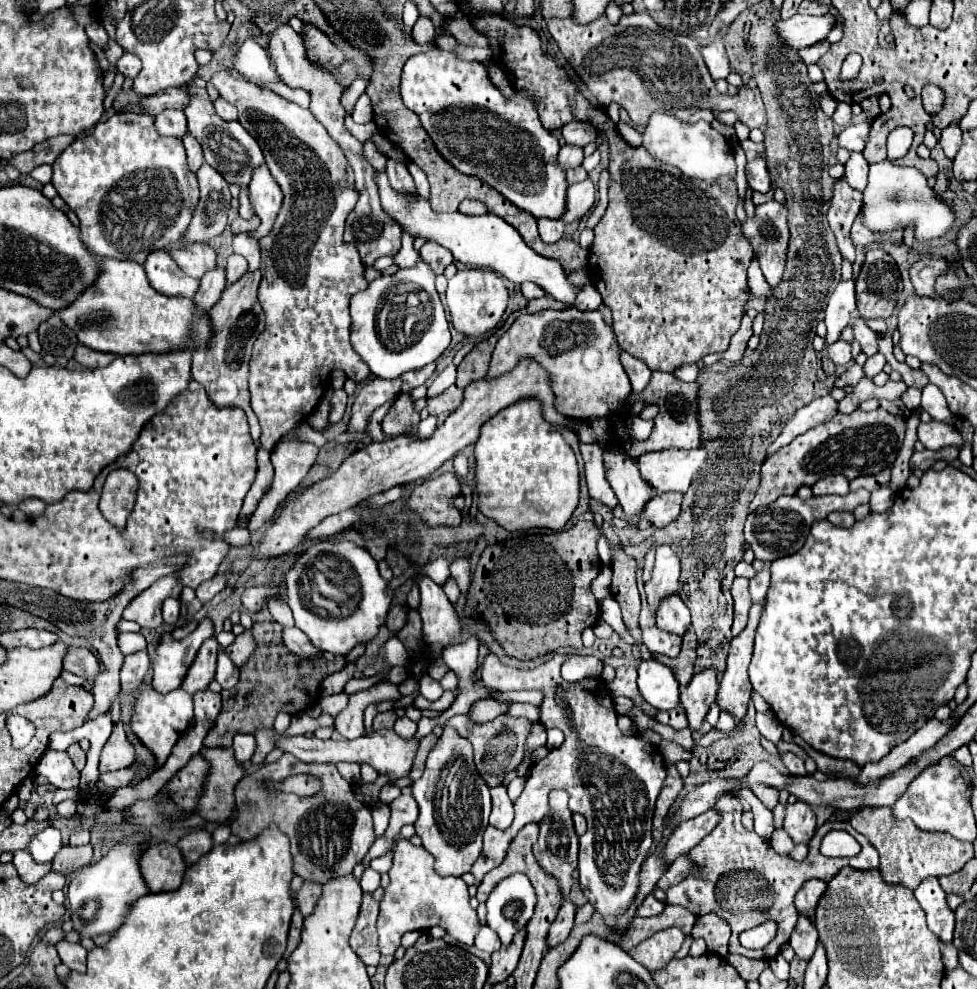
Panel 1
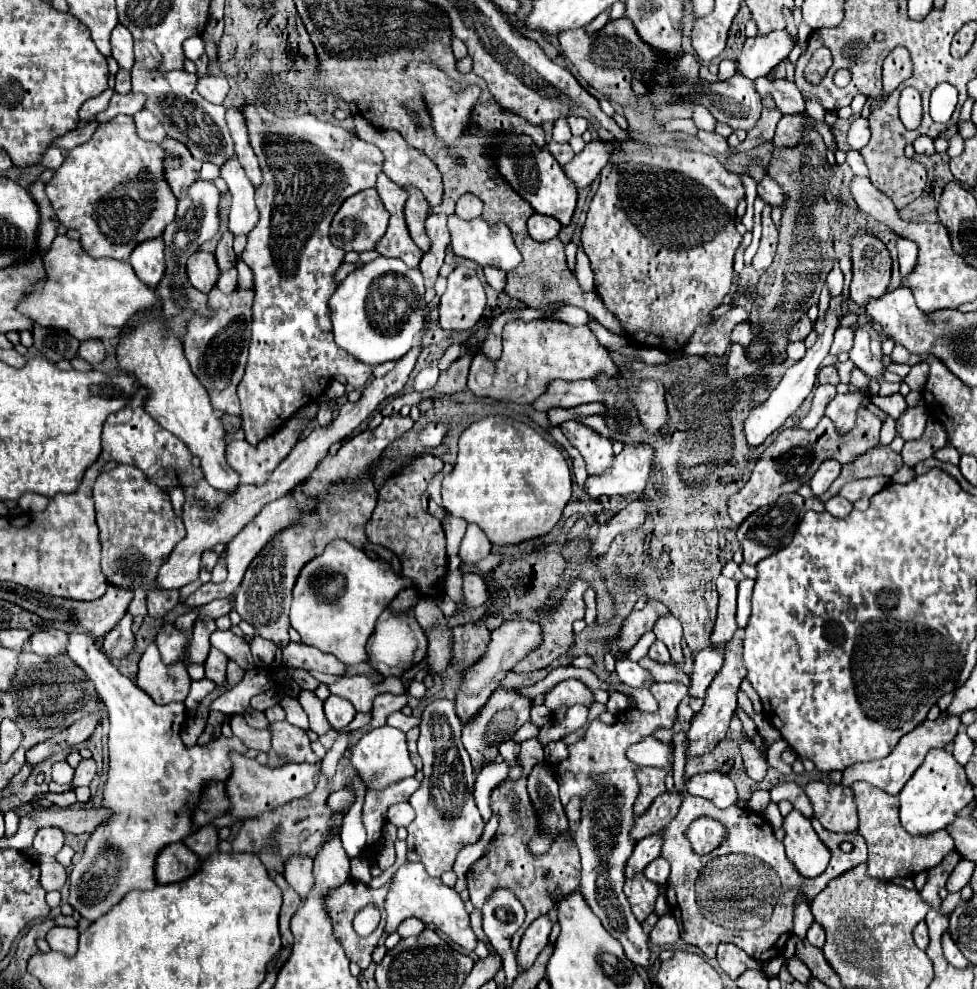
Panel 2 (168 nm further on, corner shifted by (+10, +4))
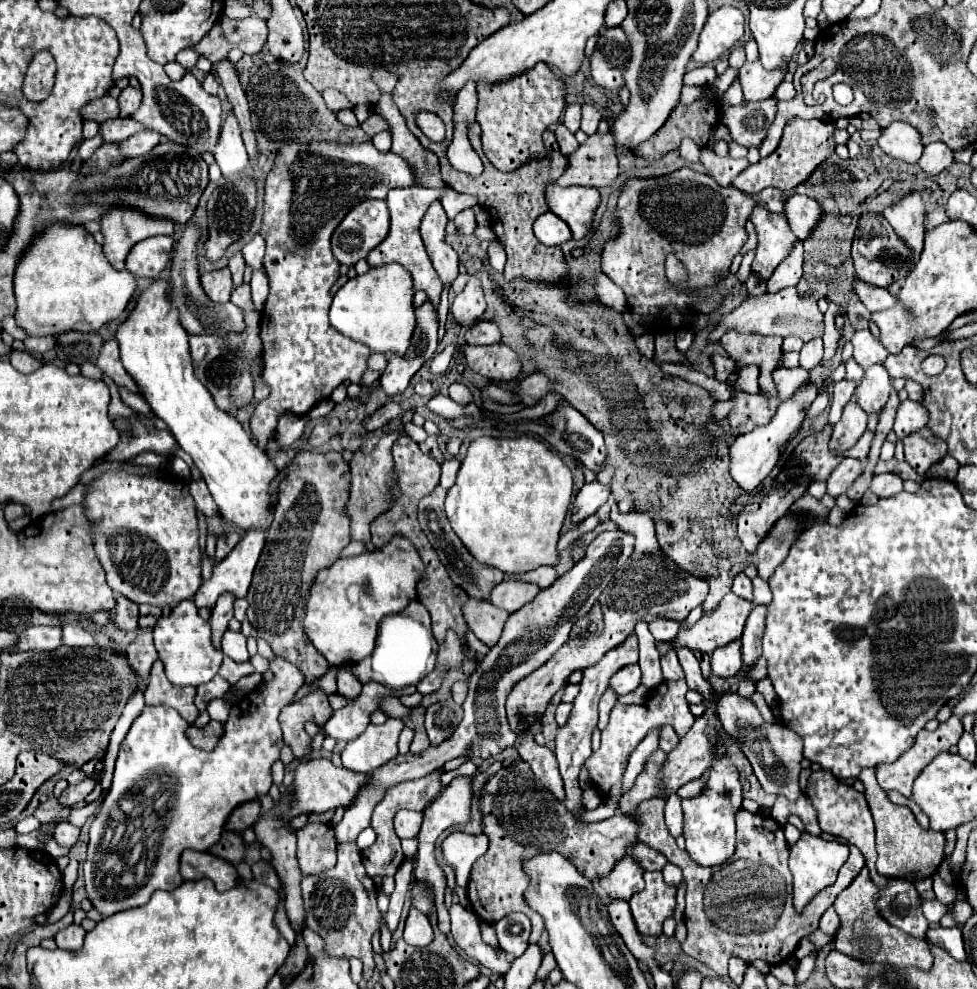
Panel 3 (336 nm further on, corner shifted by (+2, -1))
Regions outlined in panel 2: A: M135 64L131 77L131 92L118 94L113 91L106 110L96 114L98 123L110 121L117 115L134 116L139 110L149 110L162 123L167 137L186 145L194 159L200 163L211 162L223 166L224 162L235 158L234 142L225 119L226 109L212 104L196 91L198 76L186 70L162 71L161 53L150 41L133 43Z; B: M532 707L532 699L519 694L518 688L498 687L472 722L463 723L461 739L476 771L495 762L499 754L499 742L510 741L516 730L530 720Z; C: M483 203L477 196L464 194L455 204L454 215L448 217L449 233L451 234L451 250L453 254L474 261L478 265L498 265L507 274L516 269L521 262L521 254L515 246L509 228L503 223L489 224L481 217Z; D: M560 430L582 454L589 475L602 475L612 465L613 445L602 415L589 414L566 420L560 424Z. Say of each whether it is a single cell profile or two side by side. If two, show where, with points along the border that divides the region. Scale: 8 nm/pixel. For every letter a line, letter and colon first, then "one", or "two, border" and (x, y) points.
A: two, border (131, 91), (141, 92), (146, 97), (143, 108)
B: one
C: two, border (454, 213), (462, 218), (480, 217)
D: two, border (576, 420), (581, 420), (608, 437)

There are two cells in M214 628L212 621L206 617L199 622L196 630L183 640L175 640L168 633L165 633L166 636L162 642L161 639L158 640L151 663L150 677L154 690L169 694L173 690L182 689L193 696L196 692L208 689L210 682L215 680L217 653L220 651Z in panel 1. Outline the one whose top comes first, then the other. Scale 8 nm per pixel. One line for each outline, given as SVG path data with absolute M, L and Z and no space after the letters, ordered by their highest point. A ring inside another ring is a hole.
M206 617L201 620L194 632L175 640L165 633L164 640L158 640L155 654L152 656L152 687L158 693L169 694L179 689L190 665L194 663L198 649L206 639L215 637L214 625Z
M216 637L206 639L198 649L194 663L190 665L179 689L191 694L191 696L196 692L207 690L210 682L215 680L219 651L220 647Z

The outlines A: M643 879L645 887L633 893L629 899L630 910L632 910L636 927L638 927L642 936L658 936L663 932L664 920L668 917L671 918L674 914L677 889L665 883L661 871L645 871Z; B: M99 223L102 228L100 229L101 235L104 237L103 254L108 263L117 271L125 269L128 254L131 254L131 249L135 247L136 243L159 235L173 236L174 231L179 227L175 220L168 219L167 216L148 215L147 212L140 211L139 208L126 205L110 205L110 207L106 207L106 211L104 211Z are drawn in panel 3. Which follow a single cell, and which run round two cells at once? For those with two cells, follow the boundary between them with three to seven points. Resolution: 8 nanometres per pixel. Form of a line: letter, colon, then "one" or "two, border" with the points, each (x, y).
A: one
B: one

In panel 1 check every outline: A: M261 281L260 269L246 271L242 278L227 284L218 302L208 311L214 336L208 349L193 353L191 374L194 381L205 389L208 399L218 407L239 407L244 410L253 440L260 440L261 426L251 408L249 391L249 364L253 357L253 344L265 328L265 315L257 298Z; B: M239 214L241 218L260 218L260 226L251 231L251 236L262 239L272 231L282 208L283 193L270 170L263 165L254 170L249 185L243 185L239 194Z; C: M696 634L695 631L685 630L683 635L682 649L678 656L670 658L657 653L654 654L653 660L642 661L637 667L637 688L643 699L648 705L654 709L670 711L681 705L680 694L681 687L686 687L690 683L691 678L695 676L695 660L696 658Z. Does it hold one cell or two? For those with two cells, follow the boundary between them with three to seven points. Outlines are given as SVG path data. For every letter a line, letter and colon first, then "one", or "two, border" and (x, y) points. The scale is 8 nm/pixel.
A: one
B: two, border (246, 186), (248, 201), (255, 215)
C: two, border (654, 659), (669, 667), (680, 687)

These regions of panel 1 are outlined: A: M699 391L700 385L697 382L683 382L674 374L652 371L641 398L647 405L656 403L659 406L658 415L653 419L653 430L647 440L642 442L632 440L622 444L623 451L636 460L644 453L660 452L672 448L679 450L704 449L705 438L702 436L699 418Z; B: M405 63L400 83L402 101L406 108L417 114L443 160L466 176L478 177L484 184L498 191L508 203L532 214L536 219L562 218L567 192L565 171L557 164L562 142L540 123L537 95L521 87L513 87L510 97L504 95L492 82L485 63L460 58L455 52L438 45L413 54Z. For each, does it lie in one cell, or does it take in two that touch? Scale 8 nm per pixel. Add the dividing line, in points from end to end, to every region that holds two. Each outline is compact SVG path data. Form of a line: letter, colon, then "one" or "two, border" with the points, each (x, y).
A: one
B: one

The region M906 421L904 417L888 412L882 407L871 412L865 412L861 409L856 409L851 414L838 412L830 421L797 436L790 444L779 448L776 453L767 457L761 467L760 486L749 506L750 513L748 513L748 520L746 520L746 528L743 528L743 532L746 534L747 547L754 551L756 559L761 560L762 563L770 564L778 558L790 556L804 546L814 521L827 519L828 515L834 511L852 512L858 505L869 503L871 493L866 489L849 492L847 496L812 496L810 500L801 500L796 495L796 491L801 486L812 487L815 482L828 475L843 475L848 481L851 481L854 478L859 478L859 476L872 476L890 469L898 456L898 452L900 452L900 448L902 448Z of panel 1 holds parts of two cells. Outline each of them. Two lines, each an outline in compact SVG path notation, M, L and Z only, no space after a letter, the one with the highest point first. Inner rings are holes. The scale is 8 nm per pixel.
M882 407L871 412L861 409L851 414L838 412L830 421L797 436L790 444L765 459L761 467L760 486L750 503L749 511L769 506L783 495L796 495L801 486L812 487L828 475L843 475L851 481L859 476L872 476L890 469L902 448L906 421L904 417Z
M866 489L849 492L847 496L812 496L810 500L801 500L797 495L783 495L769 506L761 506L748 513L746 528L743 528L746 534L745 542L747 547L754 551L756 559L770 564L778 558L790 556L800 550L808 538L814 521L827 519L834 511L852 512L858 505L869 503L870 497L870 491Z

